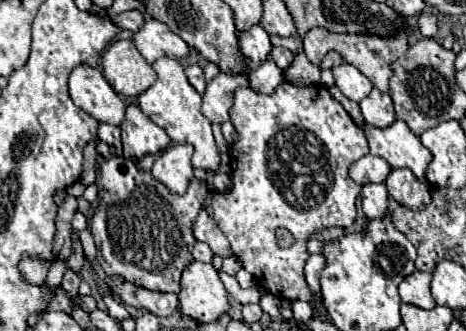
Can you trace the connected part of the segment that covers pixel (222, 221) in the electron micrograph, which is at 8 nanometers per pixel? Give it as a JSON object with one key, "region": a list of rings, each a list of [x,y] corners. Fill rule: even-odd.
{"region":[[[283,81],[269,95],[255,93],[251,87],[239,87],[235,91],[235,103],[229,111],[229,117],[237,131],[237,141],[229,151],[233,187],[225,195],[213,195],[213,219],[229,239],[233,253],[243,263],[243,269],[247,269],[263,289],[277,295],[277,299],[301,299],[313,305],[313,295],[309,293],[303,277],[303,265],[309,257],[305,243],[313,231],[323,227],[353,225],[359,185],[347,175],[347,169],[353,161],[369,153],[367,139],[347,115],[347,111],[321,85],[295,87]],[[279,227],[291,231],[295,237],[293,247],[277,247],[273,235]]]}

